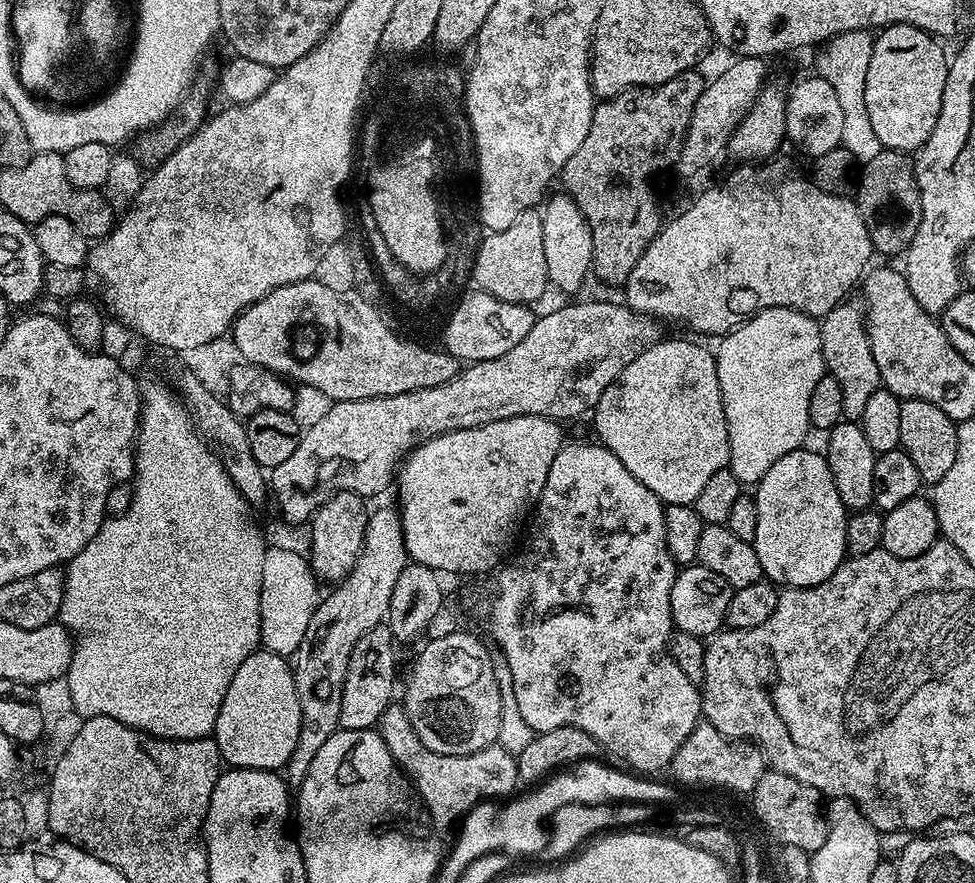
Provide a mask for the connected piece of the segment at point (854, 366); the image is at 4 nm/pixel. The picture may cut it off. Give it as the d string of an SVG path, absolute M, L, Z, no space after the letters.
M851 302L840 304L834 310L827 312L820 324L824 367L827 375L838 378L838 386L842 386L844 415L852 422L859 421L862 410L866 410L866 402L870 394L874 394L882 387L878 365L874 363L874 350L870 350L866 316L861 305L856 304Z

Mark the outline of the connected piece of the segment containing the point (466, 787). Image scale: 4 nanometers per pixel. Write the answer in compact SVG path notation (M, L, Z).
M389 706L381 714L378 731L382 742L386 742L386 750L390 750L394 762L411 780L417 796L428 809L432 827L441 834L447 833L447 828L455 829L475 804L511 797L520 784L516 756L498 742L474 754L434 754L434 750L427 748L422 738L418 738L414 726L410 726L410 718L400 706Z

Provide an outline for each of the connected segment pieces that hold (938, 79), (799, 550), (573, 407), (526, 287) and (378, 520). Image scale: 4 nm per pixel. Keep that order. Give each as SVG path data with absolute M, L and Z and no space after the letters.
M889 24L887 28L879 29L874 37L875 40L873 42L873 54L870 59L870 68L866 73L866 113L869 115L870 123L883 149L892 148L895 152L903 152L905 154L915 153L930 138L930 134L938 122L938 114L942 110L942 96L946 90L946 78L948 77L948 66L950 63L949 57L947 55L944 57L944 48L940 45L943 43L941 43L937 37L933 36L930 32L923 32L921 28L916 28L913 24Z
M807 448L783 455L757 484L754 499L758 506L757 533L752 541L761 573L773 583L787 587L810 588L820 585L840 568L847 555L845 546L848 511L838 497L827 457Z
M588 300L585 304L568 304L565 308L556 308L553 312L546 313L545 316L543 314L537 315L530 334L526 334L526 338L522 338L522 342L518 342L518 346L513 346L511 350L506 350L506 354L502 354L502 358L478 360L469 363L453 380L442 382L442 386L434 386L426 390L414 390L406 394L394 394L393 396L358 398L357 400L338 400L333 402L330 410L317 423L303 429L294 454L290 454L290 458L286 458L286 462L282 462L278 467L271 469L270 492L274 497L274 504L276 500L277 506L284 511L284 516L290 523L307 525L333 492L356 492L359 496L365 498L378 495L391 480L393 483L404 457L417 444L424 444L430 438L441 436L443 432L473 428L479 424L489 424L495 420L505 420L506 418L514 418L515 416L549 416L550 419L557 422L565 422L564 420L572 420L575 416L582 415L583 412L586 412L586 414L591 413L597 402L599 402L599 398L601 398L603 392L606 391L611 383L614 383L618 379L624 368L629 366L630 362L633 362L634 358L637 358L648 347L659 341L662 336L662 333L660 333L661 325L653 320L652 317L635 312L634 309L628 307L627 303L619 303L611 304L608 300Z
M536 210L523 212L506 230L488 232L477 250L477 258L474 269L475 287L482 292L488 292L494 298L511 304L535 305L535 300L544 296L544 291L549 291L548 271L546 270L546 250L542 246L542 222L541 213Z
M373 507L368 513L364 545L354 570L317 604L314 618L310 618L310 630L294 657L292 677L298 690L302 726L298 730L298 746L294 746L294 754L290 754L286 765L289 785L298 786L304 781L314 754L340 728L342 686L346 686L350 654L354 654L358 638L385 623L394 582L398 582L398 574L409 562L399 511L395 507Z

